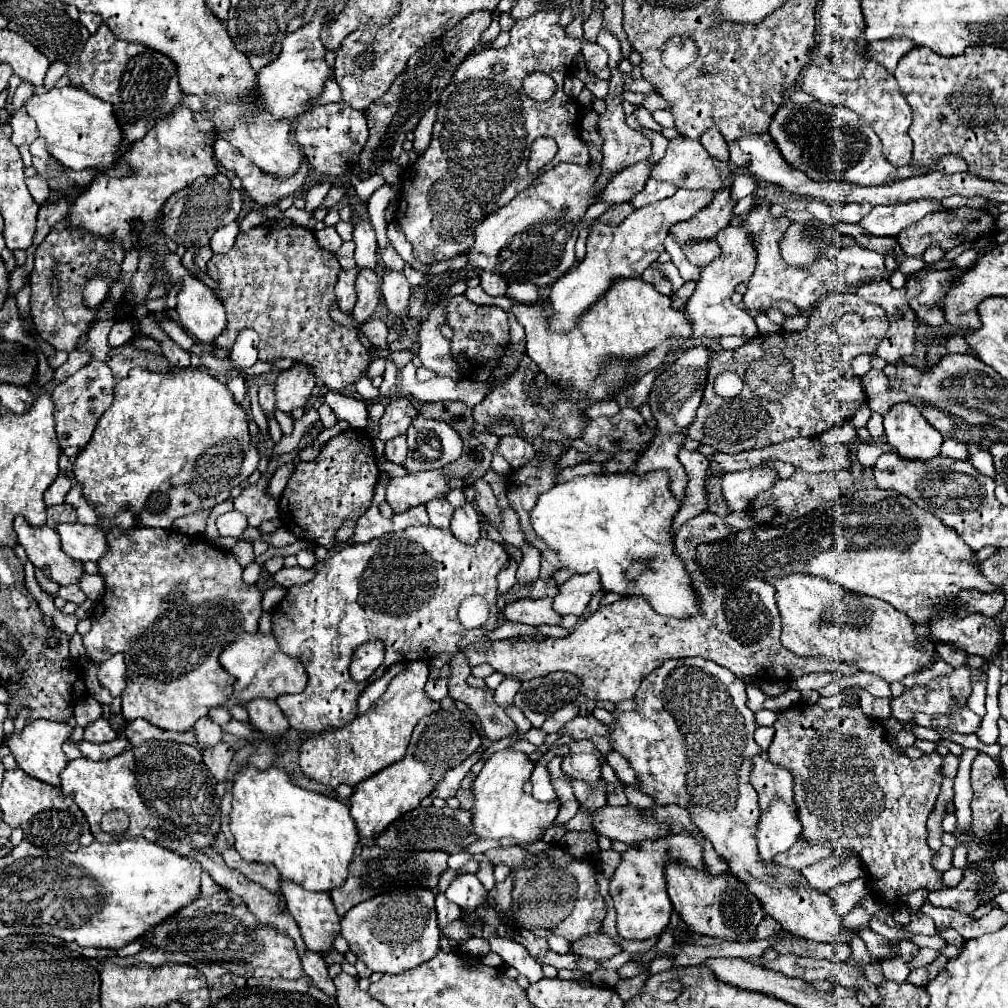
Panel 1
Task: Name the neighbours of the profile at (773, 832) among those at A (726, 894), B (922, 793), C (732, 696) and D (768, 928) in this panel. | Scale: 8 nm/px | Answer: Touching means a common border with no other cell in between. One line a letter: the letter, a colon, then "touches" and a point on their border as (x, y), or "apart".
A: apart
B: touches (800, 822)
C: touches (757, 844)
D: apart

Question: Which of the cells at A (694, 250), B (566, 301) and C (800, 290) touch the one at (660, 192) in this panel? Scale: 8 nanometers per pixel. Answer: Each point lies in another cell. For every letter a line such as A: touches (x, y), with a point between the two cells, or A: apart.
A: apart
B: touches (656, 201)
C: apart

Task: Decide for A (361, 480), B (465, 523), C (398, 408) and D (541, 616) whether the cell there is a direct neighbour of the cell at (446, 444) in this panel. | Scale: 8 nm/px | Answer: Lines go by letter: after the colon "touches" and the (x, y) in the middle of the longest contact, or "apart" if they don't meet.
A: apart
B: apart
C: touches (411, 422)
D: apart

